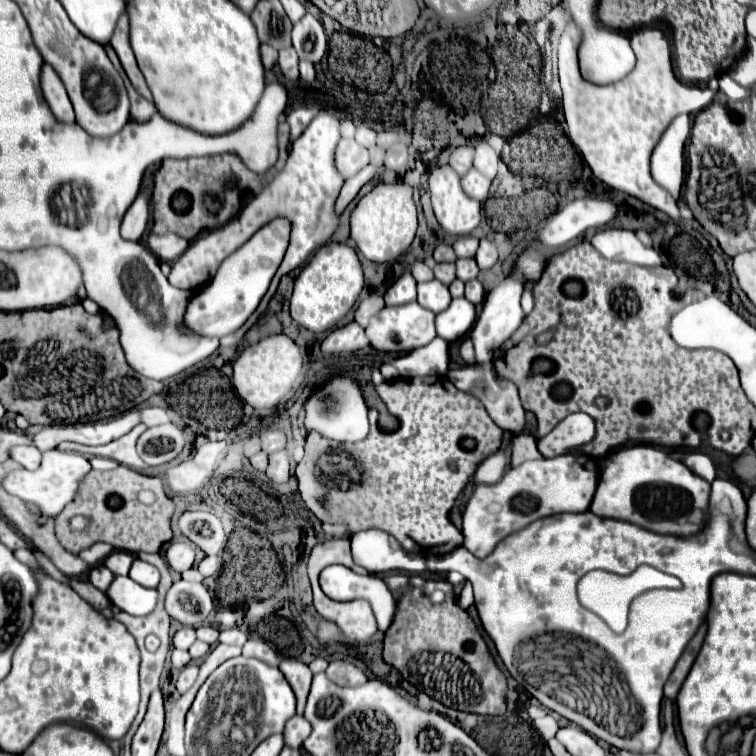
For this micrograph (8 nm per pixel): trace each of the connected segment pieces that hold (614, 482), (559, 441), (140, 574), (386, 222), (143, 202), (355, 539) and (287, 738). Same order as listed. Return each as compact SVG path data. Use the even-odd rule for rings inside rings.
M634 446L608 454L606 468L600 476L598 490L590 510L602 518L634 522L656 534L692 536L702 530L708 512L710 484L674 460L660 446ZM700 510L702 522L692 522L690 514Z
M570 414L548 436L540 439L537 447L544 458L556 458L592 442L594 434L592 418L586 414Z
M136 558L136 560L132 562L132 568L130 568L128 576L130 576L134 582L142 584L144 588L156 588L158 582L160 582L158 570L156 570L152 564L142 562L140 558Z
M404 182L398 184L378 184L370 194L362 196L350 216L350 238L356 242L358 250L370 262L392 262L402 256L414 240L416 234L416 204L412 200L412 188Z
M142 192L134 200L134 204L128 208L128 212L122 220L122 230L120 230L122 238L132 240L132 242L140 240L140 236L146 230L146 222L148 222L148 196L146 196L146 192Z
M364 530L352 534L350 538L354 562L370 574L384 574L392 570L422 574L426 568L420 554L404 550L392 534L382 530Z
M294 716L288 720L286 728L284 728L284 744L290 748L300 748L302 742L308 738L310 734L310 724L304 716Z

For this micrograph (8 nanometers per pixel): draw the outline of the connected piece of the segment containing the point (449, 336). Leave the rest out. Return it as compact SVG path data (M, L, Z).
M454 298L450 308L436 314L436 332L446 342L454 342L468 334L476 320L474 304L466 298Z

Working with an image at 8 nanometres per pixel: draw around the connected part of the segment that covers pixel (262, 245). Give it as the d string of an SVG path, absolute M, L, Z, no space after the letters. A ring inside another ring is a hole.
M284 218L272 220L264 228L260 228L242 248L230 254L218 268L212 282L208 282L188 304L184 324L200 336L228 336L236 332L248 316L258 308L262 296L268 290L272 276L276 274L290 236L290 224Z

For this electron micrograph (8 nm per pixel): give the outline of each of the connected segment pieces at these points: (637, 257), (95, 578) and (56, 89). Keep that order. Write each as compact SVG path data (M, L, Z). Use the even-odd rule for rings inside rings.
M606 228L594 234L592 246L608 260L630 262L640 266L660 266L660 254L654 248L646 248L632 230Z
M100 564L100 566L94 566L94 568L88 572L88 578L90 578L90 582L92 582L98 590L106 592L106 588L110 586L110 582L114 580L114 574L112 574L104 564Z
M44 64L44 66L42 66L40 86L42 86L44 100L48 102L52 114L54 114L60 122L74 122L74 110L72 110L70 98L68 98L68 94L66 94L66 88L64 88L60 76L54 72L54 68L52 68L50 64Z

